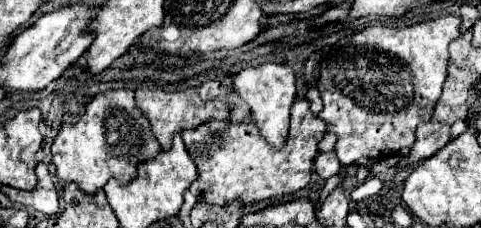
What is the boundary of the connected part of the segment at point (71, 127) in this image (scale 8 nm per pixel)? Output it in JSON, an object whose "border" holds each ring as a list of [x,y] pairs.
{"border":[[[118,88],[92,96],[76,122],[62,122],[52,144],[52,162],[62,182],[76,182],[86,194],[94,194],[110,176],[116,176],[120,184],[130,182],[136,176],[136,166],[154,152],[158,154],[158,150],[160,144],[150,130],[148,118],[136,106],[134,90]]]}

